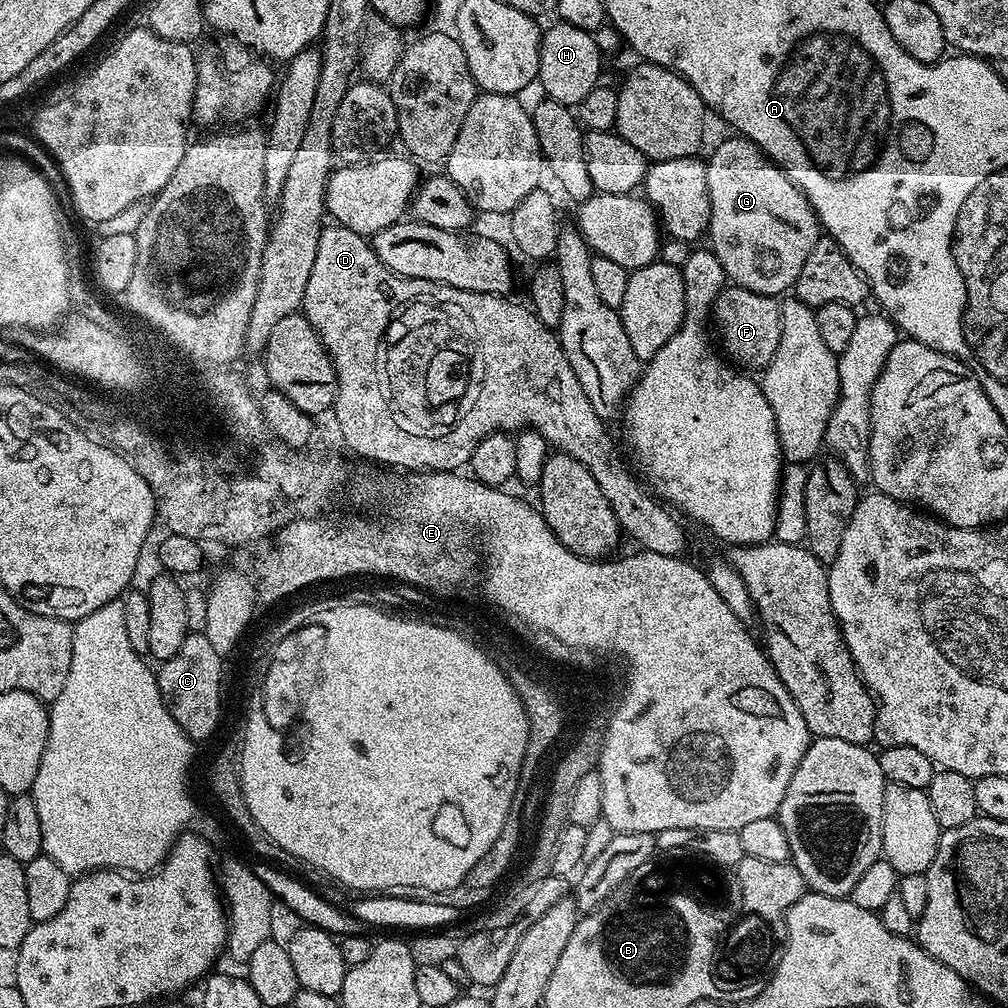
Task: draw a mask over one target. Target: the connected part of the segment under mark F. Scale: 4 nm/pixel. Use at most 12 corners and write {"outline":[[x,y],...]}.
{"outline":[[725,287],[710,320],[719,347],[745,369],[768,367],[780,304]]}

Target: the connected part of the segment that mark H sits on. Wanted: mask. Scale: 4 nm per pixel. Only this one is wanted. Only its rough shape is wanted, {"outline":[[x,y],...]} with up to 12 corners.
{"outline":[[553,22],[540,37],[543,95],[575,106],[598,87],[593,33]]}

